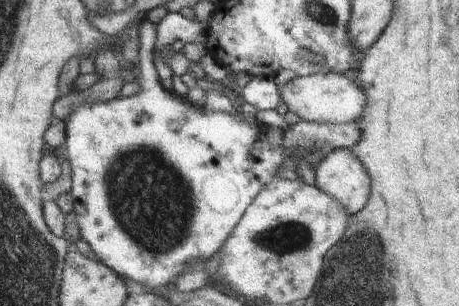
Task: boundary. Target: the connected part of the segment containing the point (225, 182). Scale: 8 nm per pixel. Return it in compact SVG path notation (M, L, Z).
M146 17L138 25L138 67L141 71L141 77L137 80L140 85L139 92L128 98L116 98L105 103L89 104L89 100L86 100L85 104L78 104L65 121L66 138L64 143L67 148L68 162L72 169L70 194L74 201L74 214L80 229L80 237L89 243L89 247L97 255L99 262L103 262L125 281L139 283L148 288L174 285L176 277L191 262L207 261L212 255L215 255L231 235L233 227L239 223L245 210L253 203L261 188L265 187L266 183L275 177L279 167L286 166L294 169L297 158L305 158L306 162L311 162L315 167L320 159L325 157L322 148L306 148L305 152L287 152L282 145L270 145L267 140L266 127L263 123L257 125L246 123L238 113L232 113L232 115L225 112L206 113L203 108L194 106L189 100L181 98L171 91L164 90L153 64L157 30L158 24Z

